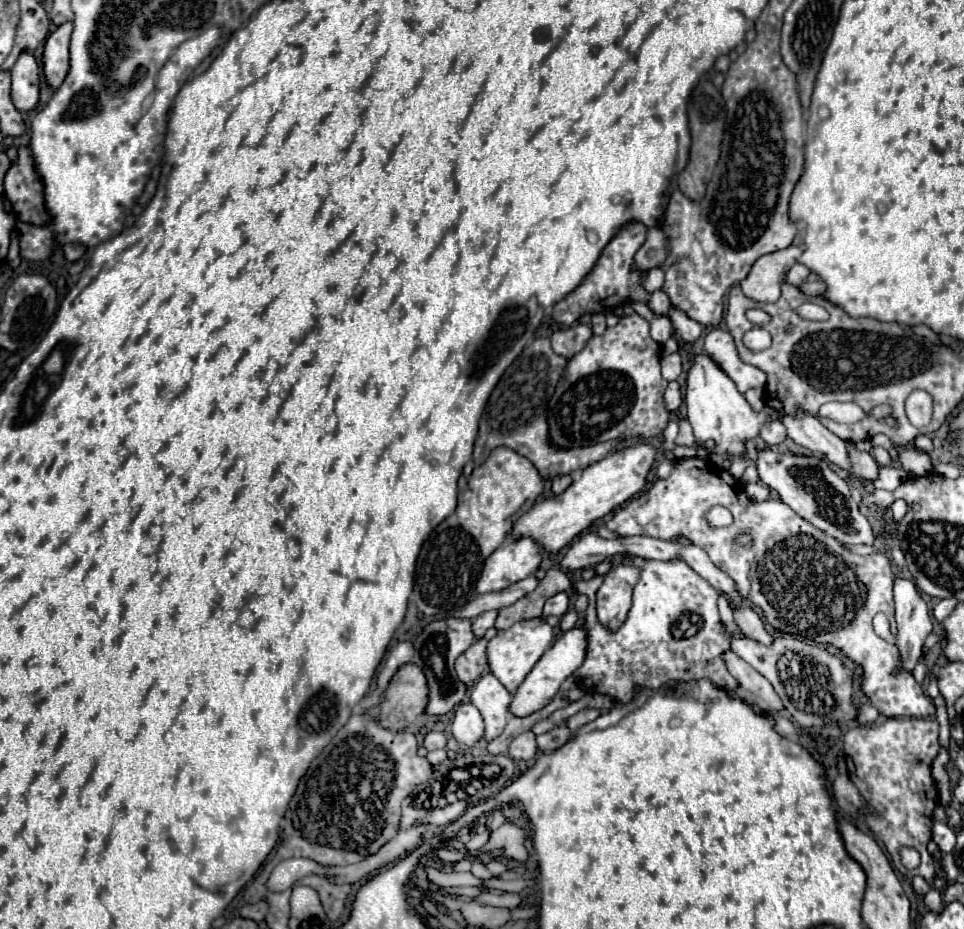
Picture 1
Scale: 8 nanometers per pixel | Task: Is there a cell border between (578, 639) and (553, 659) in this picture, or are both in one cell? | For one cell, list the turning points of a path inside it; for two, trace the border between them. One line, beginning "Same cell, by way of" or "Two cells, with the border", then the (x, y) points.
Same cell, by way of (567, 653)

